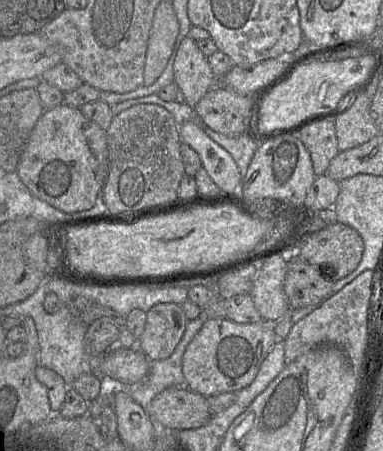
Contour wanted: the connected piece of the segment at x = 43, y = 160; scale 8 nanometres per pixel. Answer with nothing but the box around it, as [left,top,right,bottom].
[17,104,108,214]

